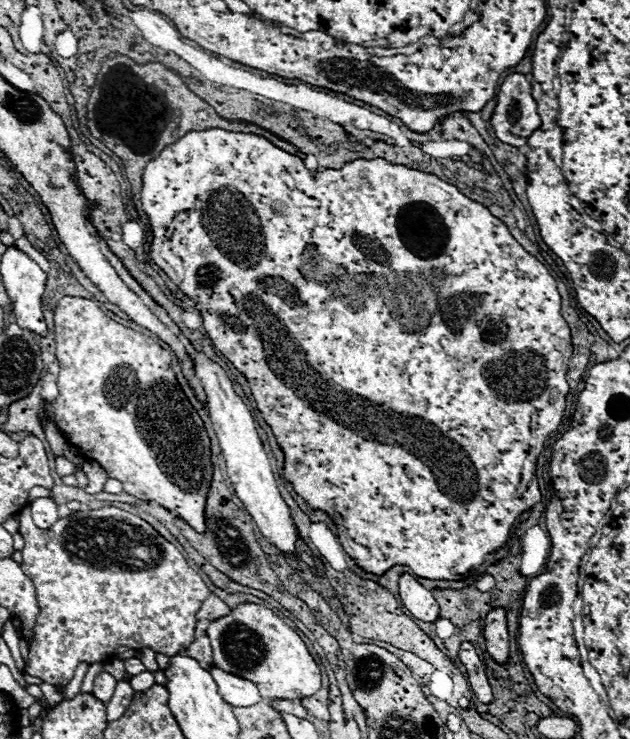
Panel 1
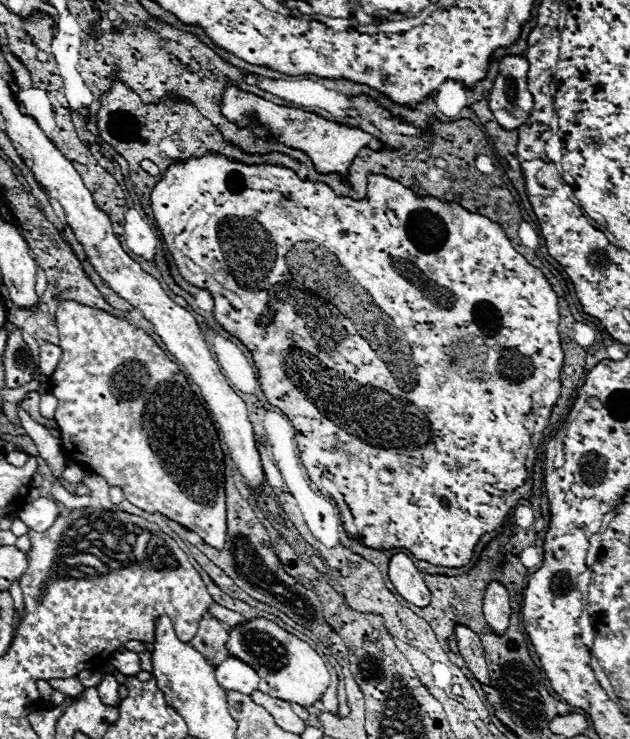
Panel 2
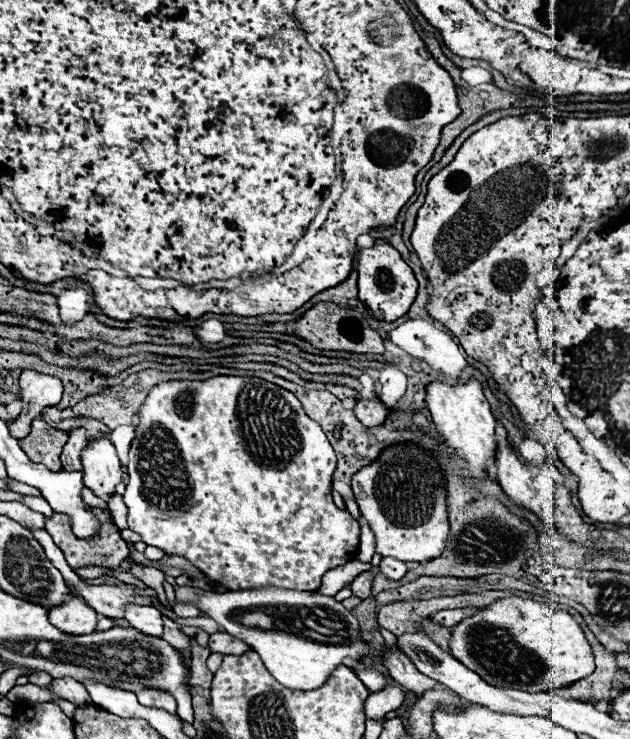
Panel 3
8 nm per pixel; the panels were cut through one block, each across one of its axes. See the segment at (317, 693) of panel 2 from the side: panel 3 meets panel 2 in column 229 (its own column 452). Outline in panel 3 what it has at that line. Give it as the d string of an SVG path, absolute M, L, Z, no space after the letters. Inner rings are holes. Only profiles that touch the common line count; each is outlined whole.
M526 598L496 600L482 612L462 620L452 630L450 648L464 666L498 688L548 692L570 686L594 672L592 646L574 616Z

